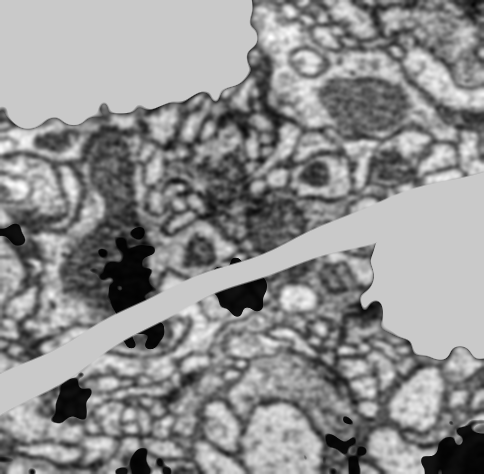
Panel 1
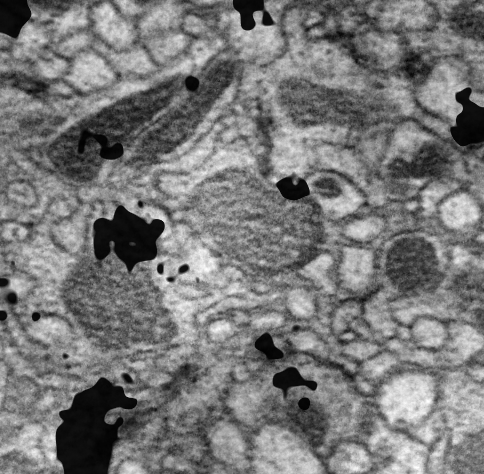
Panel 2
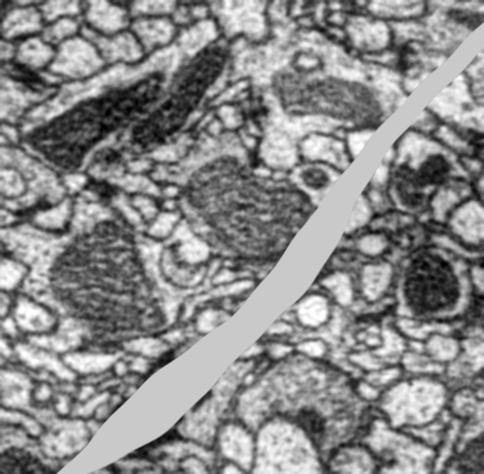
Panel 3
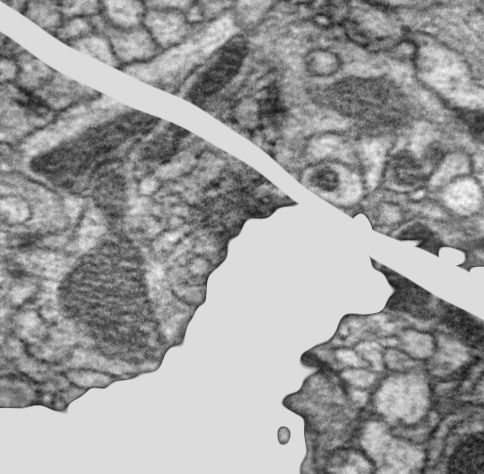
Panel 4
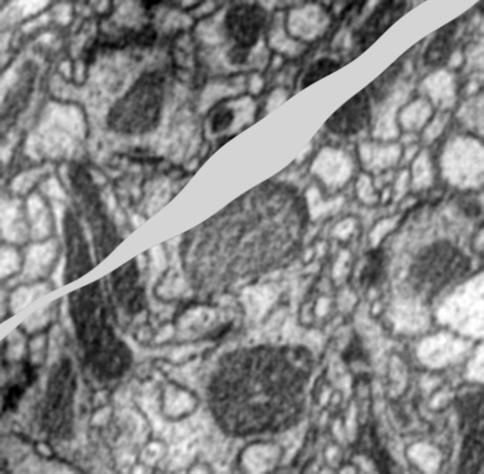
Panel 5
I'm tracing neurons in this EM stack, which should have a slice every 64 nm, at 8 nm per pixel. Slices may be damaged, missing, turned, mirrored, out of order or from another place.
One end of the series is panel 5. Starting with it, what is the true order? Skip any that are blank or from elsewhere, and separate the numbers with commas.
5, 2, 3, 4, 1

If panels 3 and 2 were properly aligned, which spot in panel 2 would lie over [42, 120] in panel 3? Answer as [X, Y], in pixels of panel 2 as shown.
[54, 132]

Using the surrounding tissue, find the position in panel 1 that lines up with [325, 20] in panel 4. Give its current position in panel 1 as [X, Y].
[312, 20]

